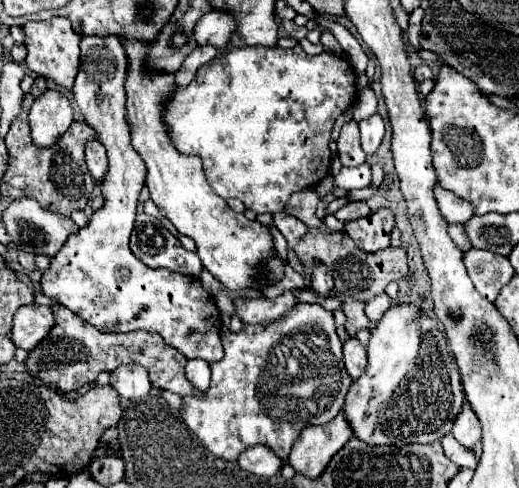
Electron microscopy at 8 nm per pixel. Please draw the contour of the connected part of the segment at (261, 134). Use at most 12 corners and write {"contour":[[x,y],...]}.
{"contour":[[218,53],[164,103],[220,197],[278,213],[328,175],[354,71]]}

